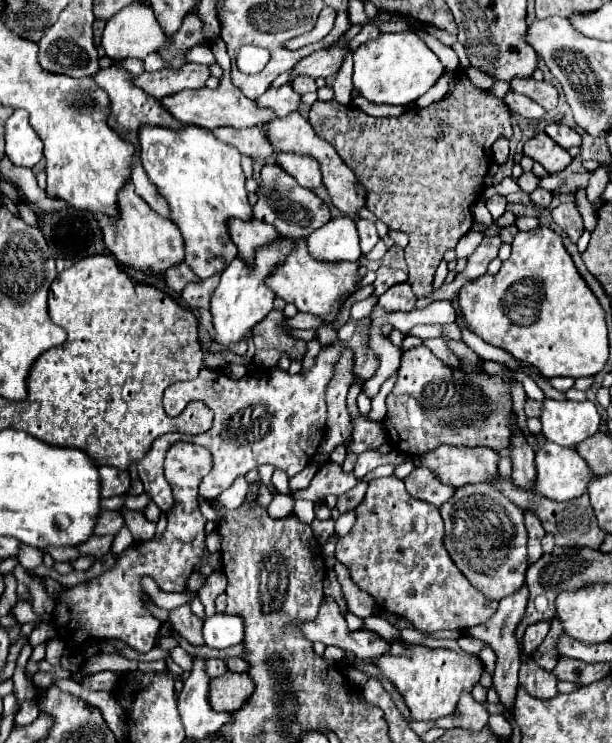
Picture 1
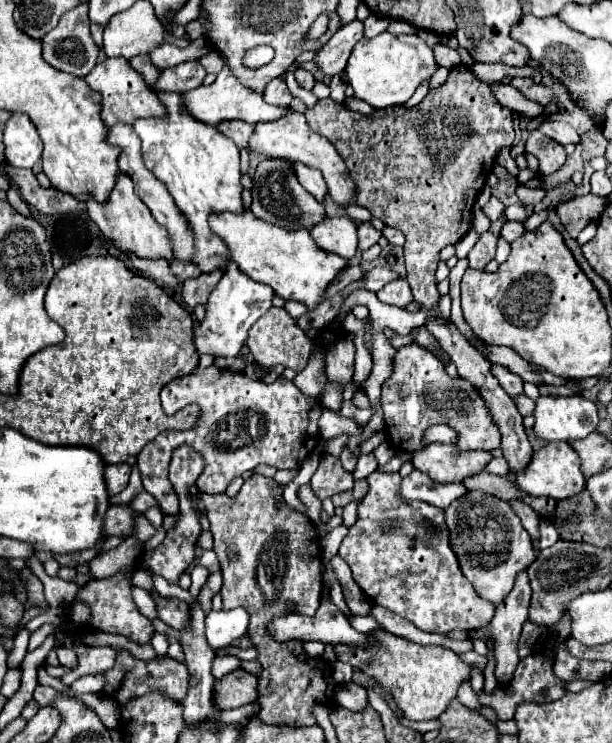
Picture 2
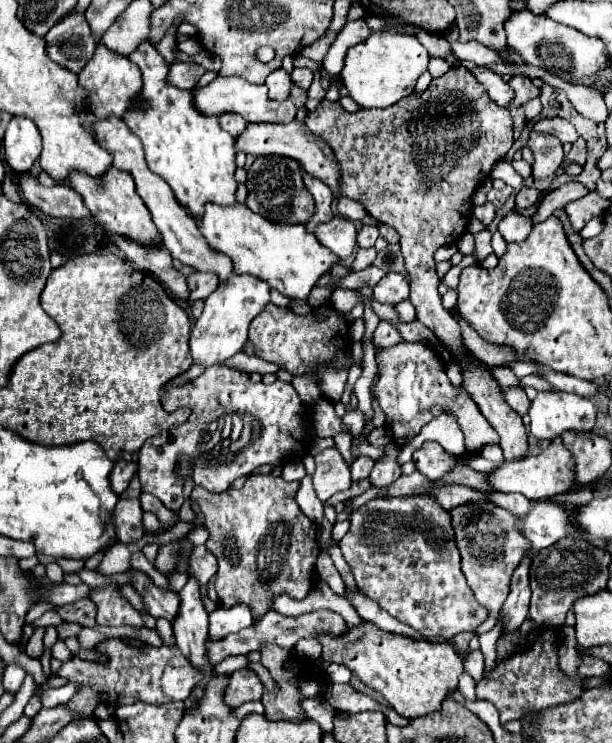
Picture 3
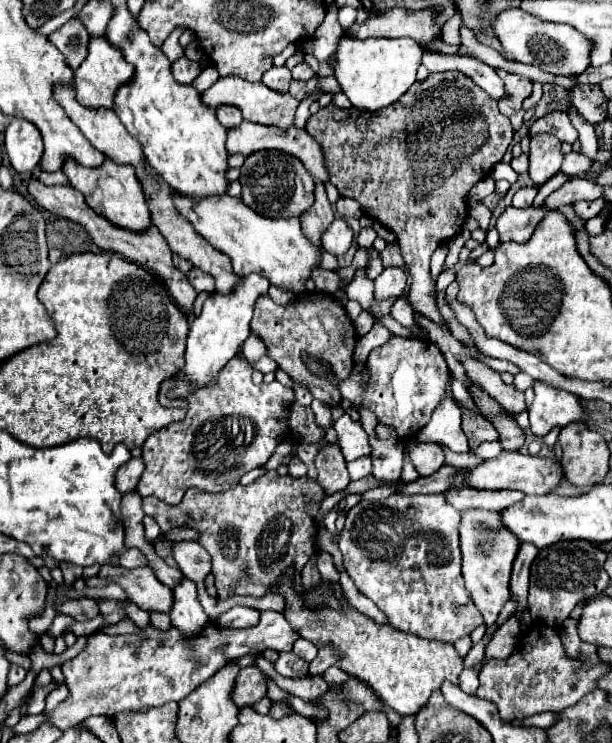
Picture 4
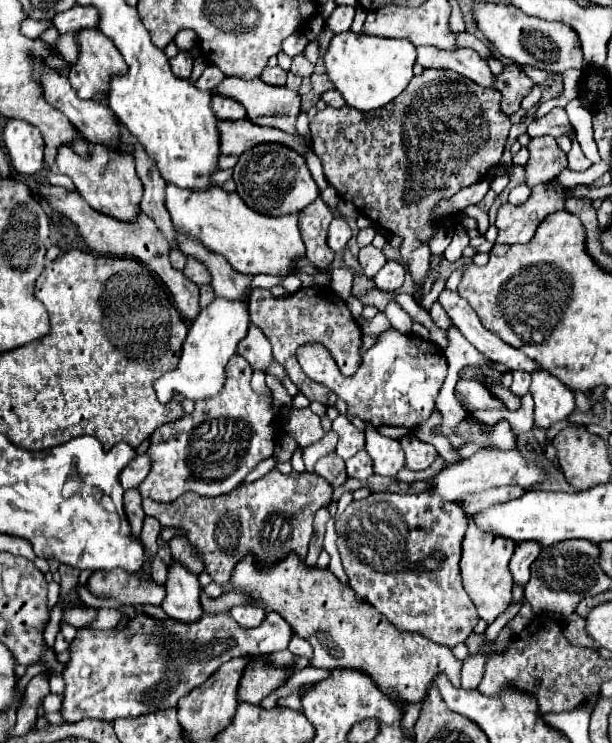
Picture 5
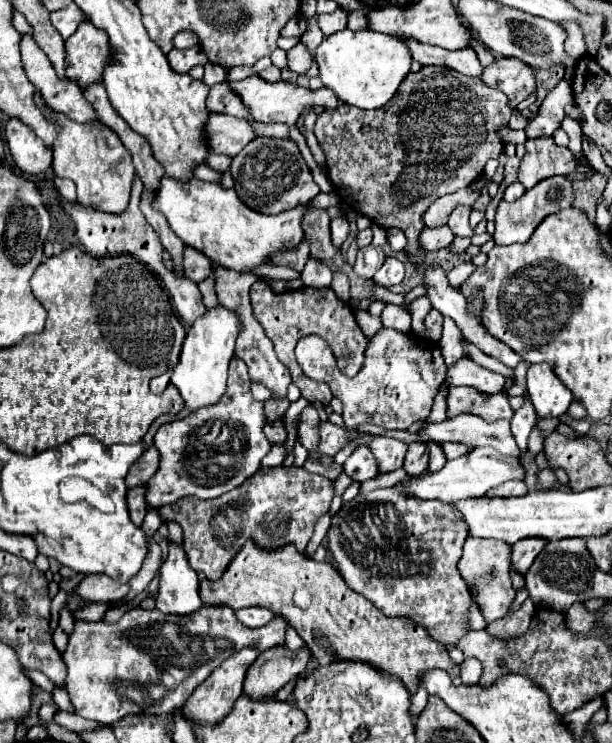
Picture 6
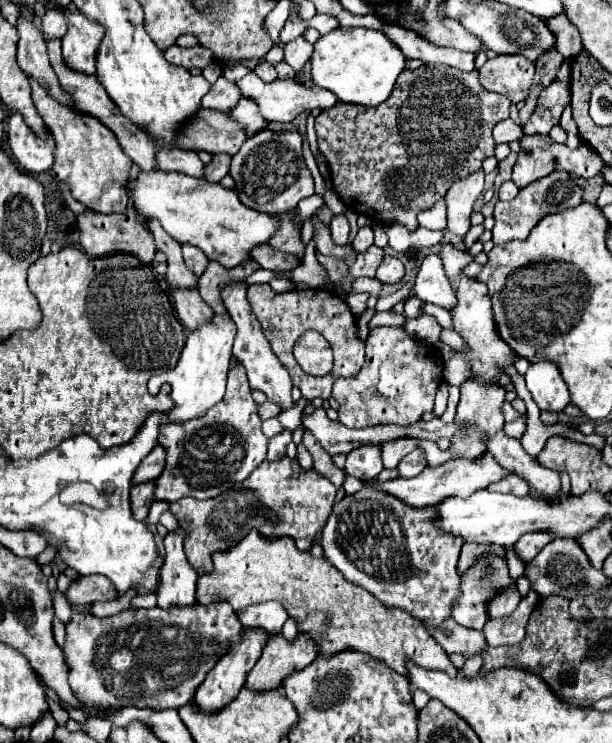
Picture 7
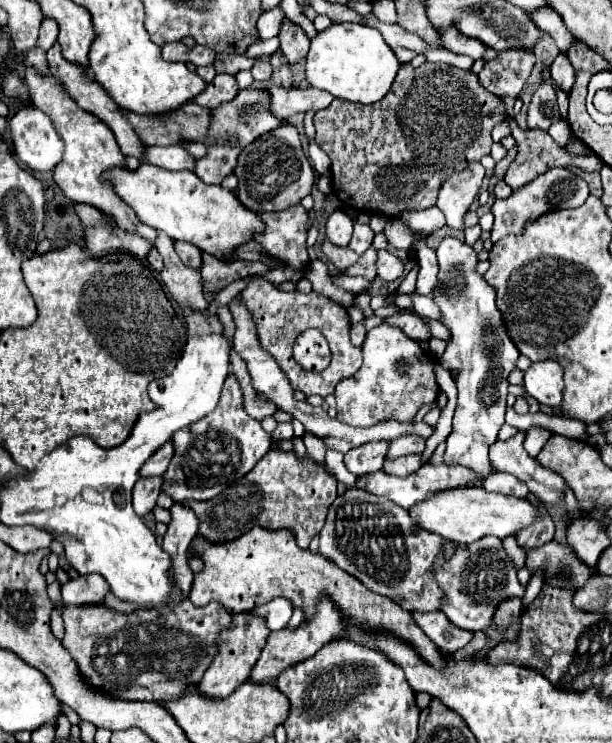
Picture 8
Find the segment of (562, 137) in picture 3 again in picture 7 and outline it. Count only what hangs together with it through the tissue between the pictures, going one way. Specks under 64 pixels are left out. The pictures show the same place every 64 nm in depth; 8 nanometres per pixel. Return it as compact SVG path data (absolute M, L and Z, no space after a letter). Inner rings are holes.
M552 82L538 98L532 118L524 124L524 134L548 134L560 122L562 110L570 104L570 84Z

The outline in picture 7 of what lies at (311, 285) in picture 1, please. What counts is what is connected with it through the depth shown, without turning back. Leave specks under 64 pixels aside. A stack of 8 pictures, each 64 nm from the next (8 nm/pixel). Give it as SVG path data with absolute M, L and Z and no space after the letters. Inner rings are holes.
M140 172L138 180L128 184L128 194L134 198L136 210L142 216L160 220L172 238L200 248L208 260L216 260L224 268L250 262L250 252L260 244L268 244L278 230L278 218L246 208L234 190L180 172ZM313 194L308 198L302 199L300 204L296 206L296 214L298 214L298 220L300 220L300 222L304 222L306 218L314 216L314 214L318 212L318 208L320 208L323 204L324 200L320 194Z

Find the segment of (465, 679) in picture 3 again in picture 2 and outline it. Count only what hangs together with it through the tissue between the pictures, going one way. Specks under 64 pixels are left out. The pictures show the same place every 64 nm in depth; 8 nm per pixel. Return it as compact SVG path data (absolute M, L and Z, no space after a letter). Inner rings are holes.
M464 682L464 684L460 686L460 690L458 690L458 700L460 700L460 704L464 704L466 708L470 708L470 710L474 710L474 712L480 712L480 708L482 708L482 704L478 702L478 696L474 694L470 682Z

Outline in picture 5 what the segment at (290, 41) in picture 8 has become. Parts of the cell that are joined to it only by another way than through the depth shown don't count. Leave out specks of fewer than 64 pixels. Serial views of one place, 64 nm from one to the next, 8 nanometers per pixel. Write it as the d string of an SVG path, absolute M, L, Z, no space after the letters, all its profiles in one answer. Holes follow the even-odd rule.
M298 54L298 56L294 56L294 60L292 60L290 72L296 74L296 76L302 76L302 78L308 78L308 76L312 76L314 66L304 58L304 54Z

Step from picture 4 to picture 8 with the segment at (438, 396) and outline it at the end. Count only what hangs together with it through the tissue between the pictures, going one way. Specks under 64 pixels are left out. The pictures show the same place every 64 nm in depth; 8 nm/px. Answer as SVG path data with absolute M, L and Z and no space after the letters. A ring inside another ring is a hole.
M382 324L382 326L376 326L376 328L368 330L362 350L364 350L362 368L354 376L344 378L342 382L338 382L338 386L334 390L334 396L336 396L336 402L338 402L338 420L340 422L344 422L348 426L362 426L362 428L374 426L374 424L378 424L382 420L412 422L412 418L416 416L416 412L424 404L436 400L438 384L436 384L432 358L424 348L420 348L418 342L410 340L400 328ZM304 330L294 342L294 360L308 371L320 372L330 362L330 349L326 338L318 330Z

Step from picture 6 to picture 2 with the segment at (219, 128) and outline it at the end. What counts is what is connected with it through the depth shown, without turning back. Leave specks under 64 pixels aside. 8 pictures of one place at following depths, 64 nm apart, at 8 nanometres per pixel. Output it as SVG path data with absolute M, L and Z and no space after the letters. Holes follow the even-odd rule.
M290 110L284 118L274 120L274 122L264 122L264 124L256 124L256 132L250 138L250 152L260 152L268 158L286 158L286 160L300 160L306 162L308 166L314 166L322 172L326 186L328 186L328 194L334 200L334 204L338 204L340 208L346 208L354 202L354 182L350 178L350 172L346 170L346 164L342 162L340 154L334 150L334 146L318 136L306 122L304 114Z

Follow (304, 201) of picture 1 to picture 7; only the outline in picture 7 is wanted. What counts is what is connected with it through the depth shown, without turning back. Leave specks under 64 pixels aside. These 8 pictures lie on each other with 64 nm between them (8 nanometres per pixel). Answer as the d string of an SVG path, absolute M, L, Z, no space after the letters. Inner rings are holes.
M262 130L250 136L242 150L232 158L230 176L236 182L236 192L244 206L272 216L296 208L302 198L314 194L314 178L306 168L302 156L302 138L298 132L276 134Z

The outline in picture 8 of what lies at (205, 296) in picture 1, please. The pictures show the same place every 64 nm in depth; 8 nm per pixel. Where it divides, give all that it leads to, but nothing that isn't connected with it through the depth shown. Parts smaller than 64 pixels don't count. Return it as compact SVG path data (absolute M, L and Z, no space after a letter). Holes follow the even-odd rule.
M174 242L176 244L176 250L178 250L178 256L182 258L182 262L194 270L200 270L202 266L202 250L198 250L196 246L192 244L186 244L186 242Z

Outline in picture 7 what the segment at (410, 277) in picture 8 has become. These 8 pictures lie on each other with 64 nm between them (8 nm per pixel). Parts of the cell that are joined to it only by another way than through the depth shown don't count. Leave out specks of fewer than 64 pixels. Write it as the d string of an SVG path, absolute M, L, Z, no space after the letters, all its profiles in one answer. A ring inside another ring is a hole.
M408 283L402 284L401 288L397 292L388 296L380 297L377 301L375 310L377 312L390 310L401 299L407 296L411 290L412 290L412 287L410 287Z

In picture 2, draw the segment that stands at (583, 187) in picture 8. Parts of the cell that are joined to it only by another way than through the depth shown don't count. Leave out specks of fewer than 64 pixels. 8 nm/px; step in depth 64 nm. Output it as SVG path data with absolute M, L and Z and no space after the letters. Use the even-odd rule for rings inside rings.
M504 222L502 226L502 238L506 242L514 242L524 234L524 224L522 222Z

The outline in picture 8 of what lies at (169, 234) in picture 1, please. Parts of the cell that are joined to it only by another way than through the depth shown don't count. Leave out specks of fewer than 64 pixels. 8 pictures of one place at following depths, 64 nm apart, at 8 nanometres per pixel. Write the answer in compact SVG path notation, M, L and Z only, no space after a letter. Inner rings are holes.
M26 68L24 72L24 80L30 86L30 98L34 102L34 106L38 110L42 110L44 114L48 114L48 118L54 122L54 128L58 130L58 136L64 142L64 156L58 162L58 166L54 168L54 182L62 188L62 192L72 200L72 202L84 202L90 204L98 210L102 210L104 214L110 214L114 218L118 218L120 226L136 232L148 240L154 240L154 230L148 228L146 224L138 222L134 210L130 210L130 206L126 206L122 202L122 198L118 198L118 194L114 194L114 188L110 186L110 182L102 180L102 172L108 168L126 168L126 158L120 152L120 148L116 146L116 138L112 134L112 130L102 124L100 118L96 118L94 114L78 108L78 104L64 92L62 84L58 84L58 78L54 78L52 74L44 76L34 68Z

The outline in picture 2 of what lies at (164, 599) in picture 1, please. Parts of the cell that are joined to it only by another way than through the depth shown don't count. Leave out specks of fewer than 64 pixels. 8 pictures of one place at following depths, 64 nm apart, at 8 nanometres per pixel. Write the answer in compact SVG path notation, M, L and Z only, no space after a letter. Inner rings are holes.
M138 569L132 573L132 584L151 592L156 591L153 586L152 578L143 570Z

